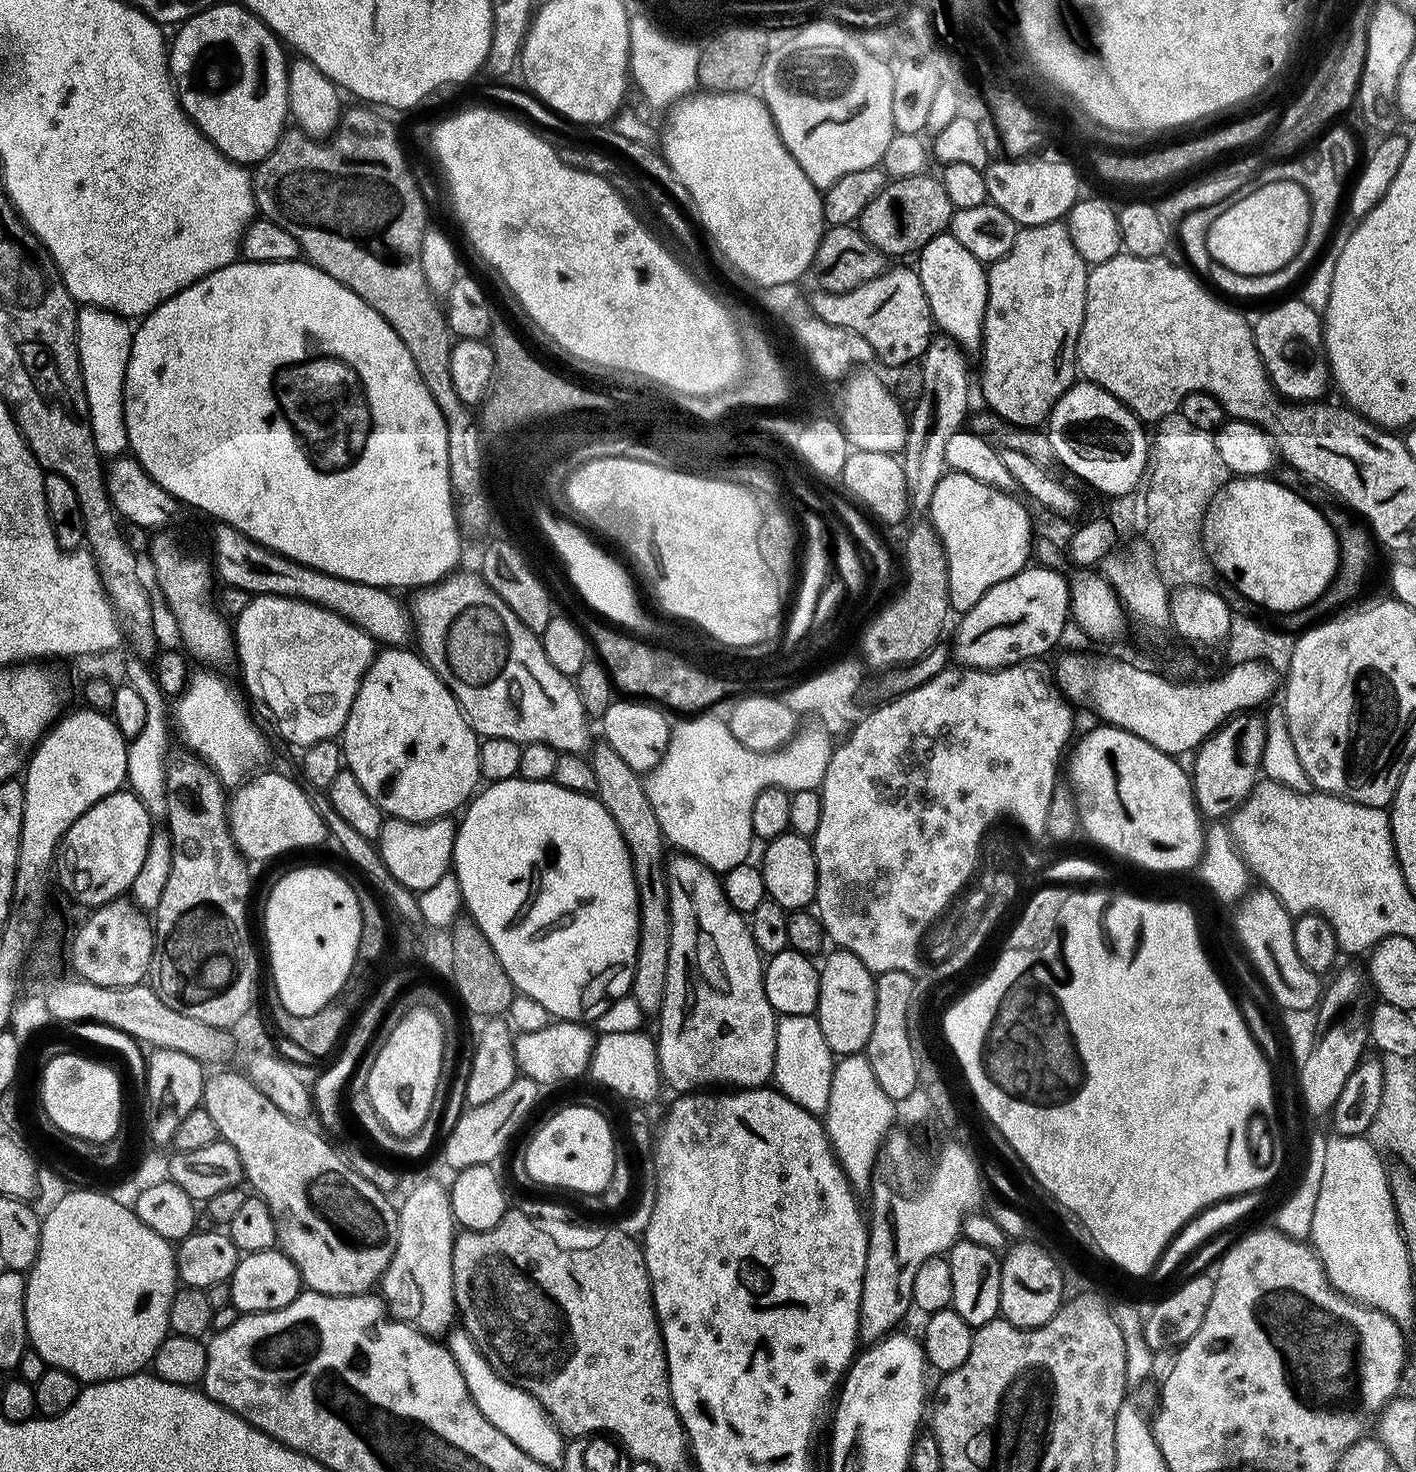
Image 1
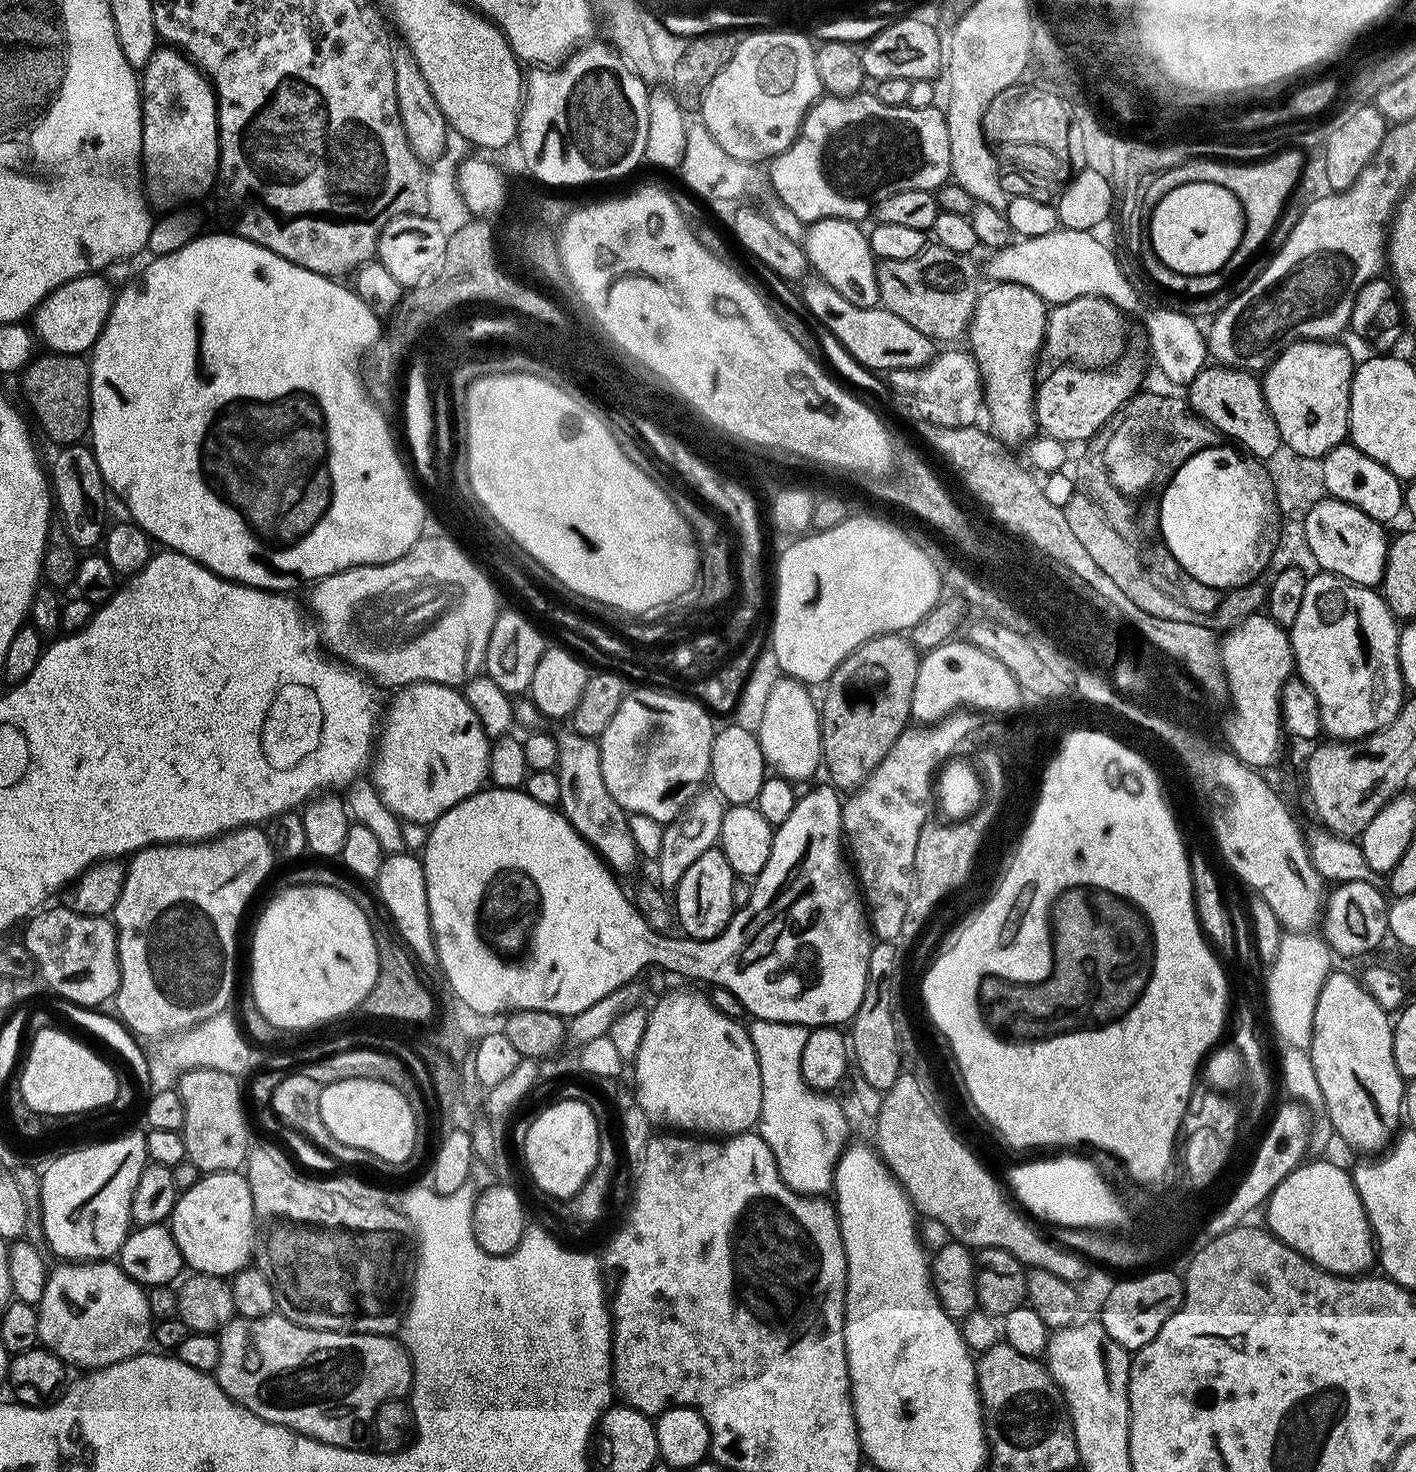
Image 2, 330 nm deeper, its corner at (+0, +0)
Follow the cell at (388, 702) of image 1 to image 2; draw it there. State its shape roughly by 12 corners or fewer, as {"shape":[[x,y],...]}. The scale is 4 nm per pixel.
{"shape":[[410,684],[378,736],[374,785],[435,824],[488,780],[463,691]]}

